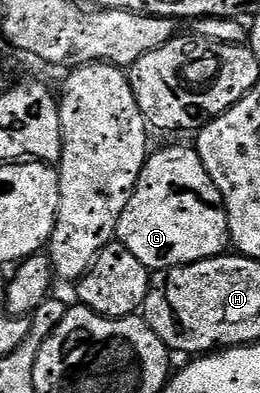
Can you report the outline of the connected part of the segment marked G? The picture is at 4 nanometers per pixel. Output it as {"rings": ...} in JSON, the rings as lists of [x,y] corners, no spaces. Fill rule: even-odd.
{"rings":[[[195,147],[164,148],[161,152],[153,151],[144,164],[142,174],[136,183],[135,192],[128,197],[128,205],[116,227],[116,235],[130,250],[142,266],[150,270],[178,268],[182,264],[193,264],[199,260],[209,260],[223,256],[229,251],[228,211],[224,205],[224,195],[218,186],[206,174],[202,158]]]}

